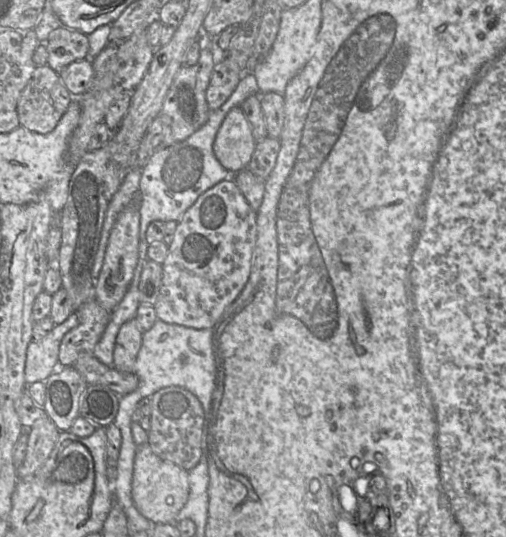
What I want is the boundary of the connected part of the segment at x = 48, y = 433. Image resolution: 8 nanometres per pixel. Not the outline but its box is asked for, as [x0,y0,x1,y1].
[16,418,61,480]

